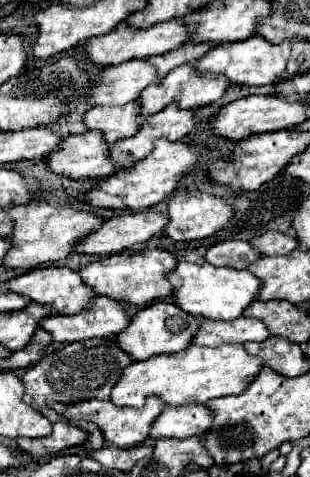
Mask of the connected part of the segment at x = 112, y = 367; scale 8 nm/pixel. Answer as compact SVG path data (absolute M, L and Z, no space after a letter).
M91 338L85 342L65 344L59 350L49 350L43 360L25 372L21 378L25 386L23 400L27 404L33 400L33 406L47 418L51 418L53 412L47 406L49 400L63 404L75 404L83 400L109 400L111 388L131 362L131 356L127 356L113 338Z

